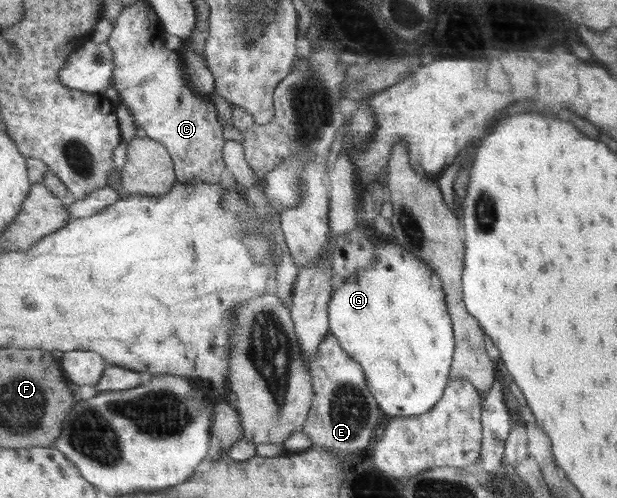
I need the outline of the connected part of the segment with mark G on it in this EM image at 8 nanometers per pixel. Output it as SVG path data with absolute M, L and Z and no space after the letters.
M378 233L371 240L376 244L375 256L377 256L375 261L371 263L371 267L359 271L357 275L351 275L349 280L345 281L341 287L334 289L333 297L331 297L331 302L329 303L330 333L337 336L341 342L341 348L344 348L345 352L348 352L349 356L353 357L353 360L356 360L363 366L368 377L369 388L372 389L373 396L376 397L376 401L384 413L393 417L424 415L433 410L437 403L441 402L445 389L452 381L450 372L453 368L452 362L454 352L456 351L456 332L453 330L452 316L448 309L447 293L445 293L443 281L441 281L439 273L435 271L435 267L429 265L423 259L419 259L417 255L413 255L413 252L405 249L394 239L394 236L384 237Z

